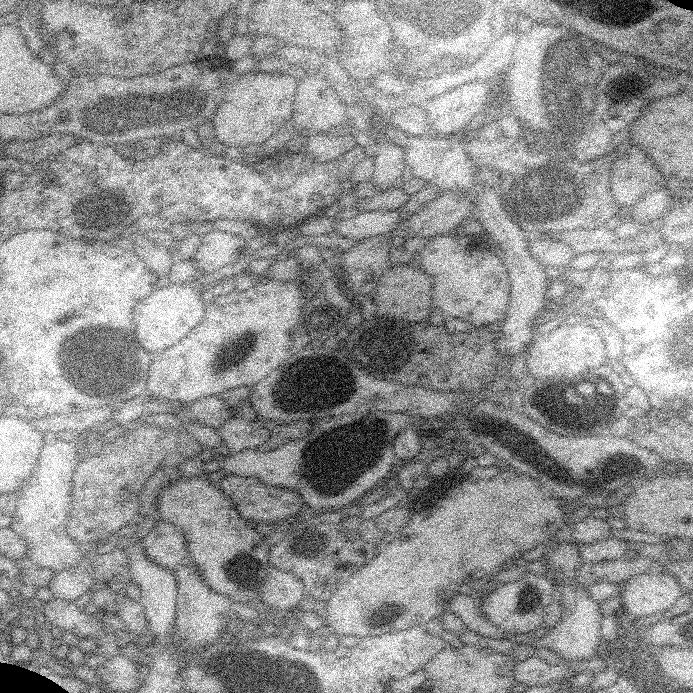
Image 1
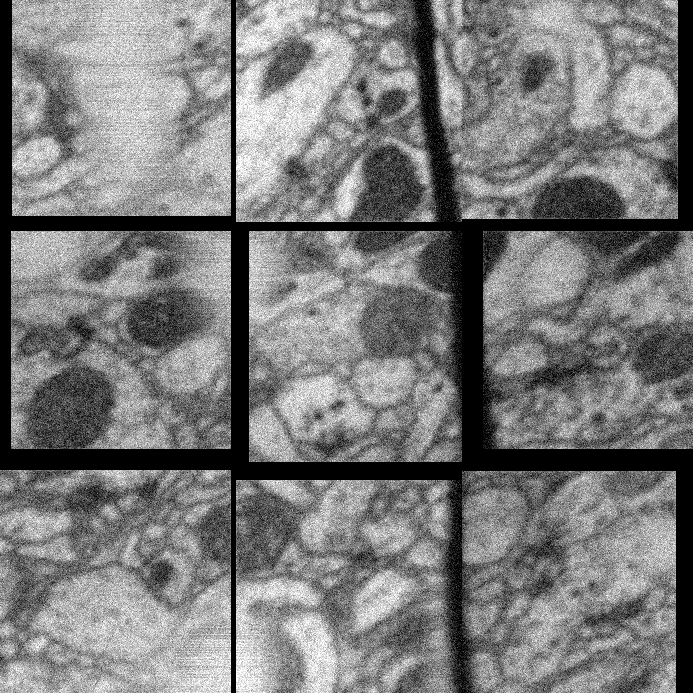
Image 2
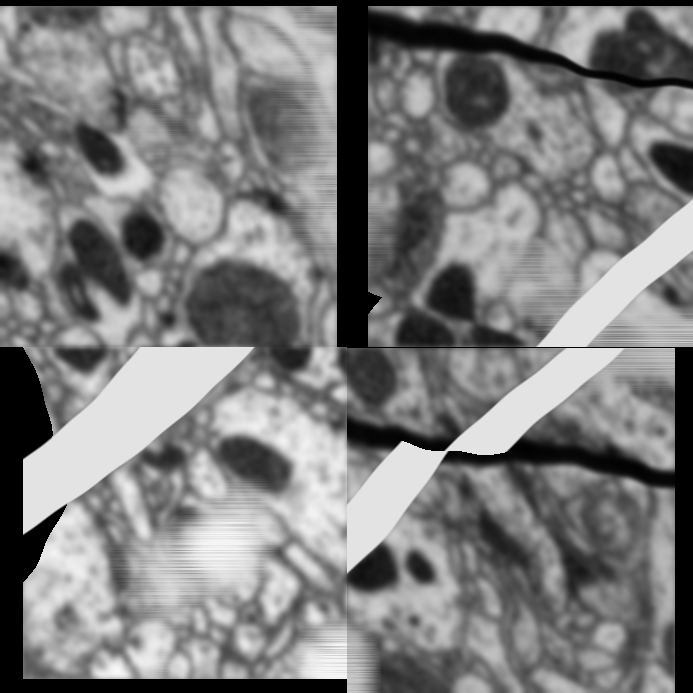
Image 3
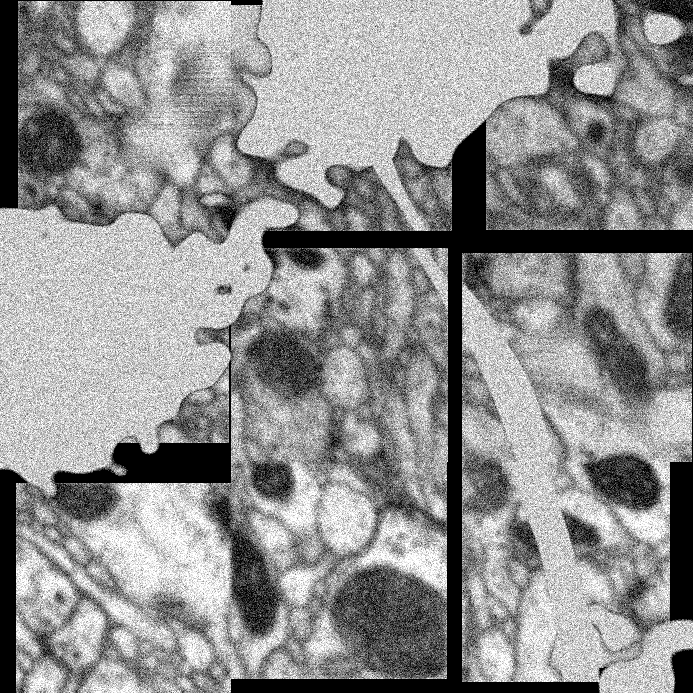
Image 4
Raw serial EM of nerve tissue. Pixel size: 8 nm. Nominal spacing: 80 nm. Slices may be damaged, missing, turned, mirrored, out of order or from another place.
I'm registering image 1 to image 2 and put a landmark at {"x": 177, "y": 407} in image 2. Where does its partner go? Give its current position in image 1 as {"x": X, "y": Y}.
{"x": 595, "y": 310}

